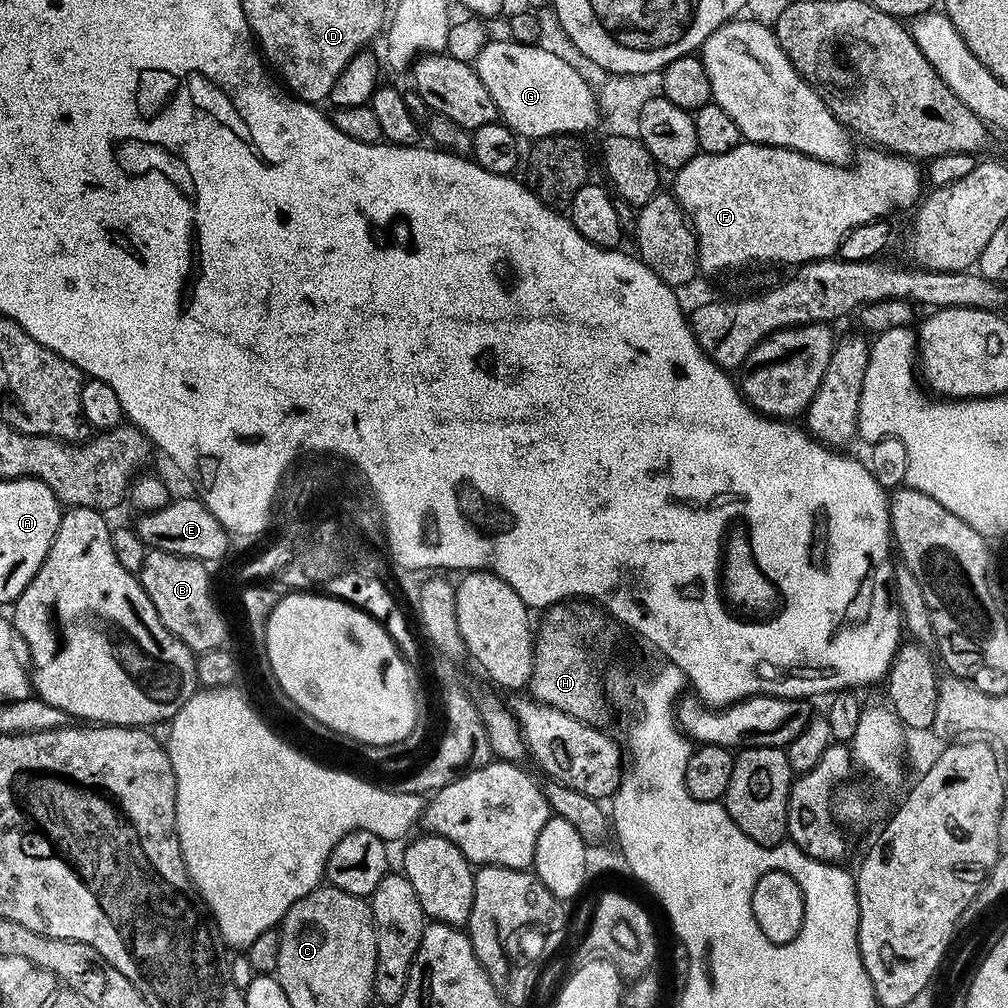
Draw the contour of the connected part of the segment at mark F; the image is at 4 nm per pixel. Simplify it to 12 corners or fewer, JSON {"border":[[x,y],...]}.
{"border":[[742,142],[675,169],[699,271],[827,260],[921,165]]}

